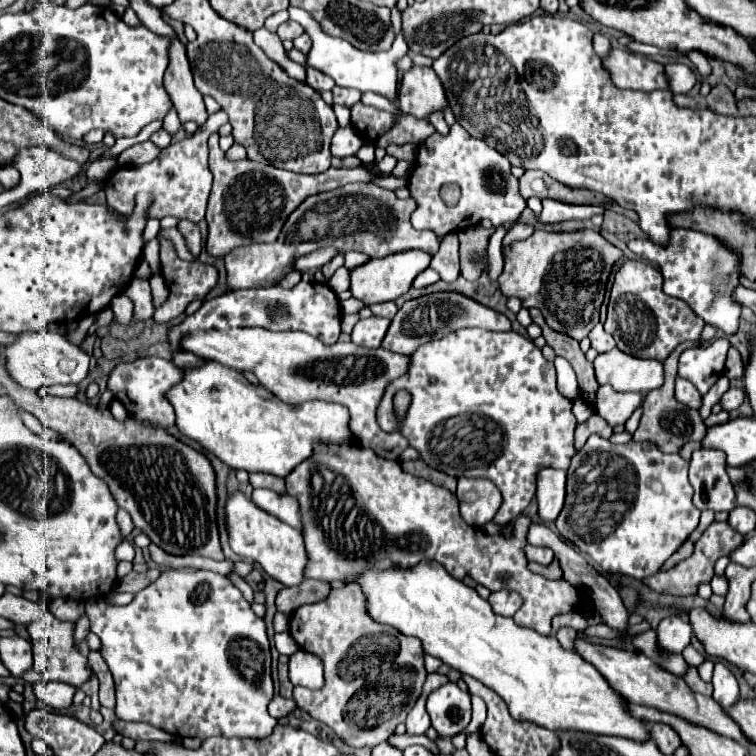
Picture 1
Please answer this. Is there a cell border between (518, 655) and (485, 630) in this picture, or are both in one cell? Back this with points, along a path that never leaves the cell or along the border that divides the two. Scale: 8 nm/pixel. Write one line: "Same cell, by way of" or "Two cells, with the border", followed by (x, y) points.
Same cell, by way of (494, 638)

